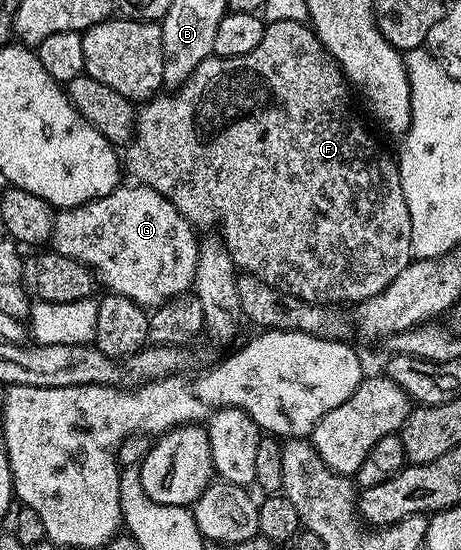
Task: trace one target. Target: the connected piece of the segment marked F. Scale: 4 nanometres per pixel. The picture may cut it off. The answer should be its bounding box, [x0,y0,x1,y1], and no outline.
[123,21,414,305]

